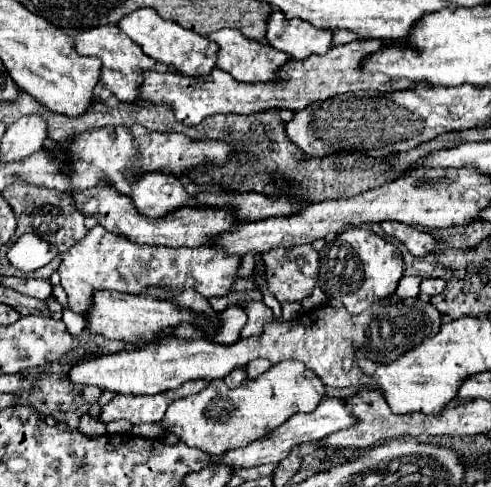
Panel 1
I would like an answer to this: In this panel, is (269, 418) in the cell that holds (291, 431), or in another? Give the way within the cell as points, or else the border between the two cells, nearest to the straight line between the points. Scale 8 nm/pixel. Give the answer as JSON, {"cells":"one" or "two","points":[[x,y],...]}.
{"cells":"two","points":[[242,447],[268,435],[273,429],[286,423],[297,413],[311,413],[311,411],[314,411],[319,406],[319,403]]}

